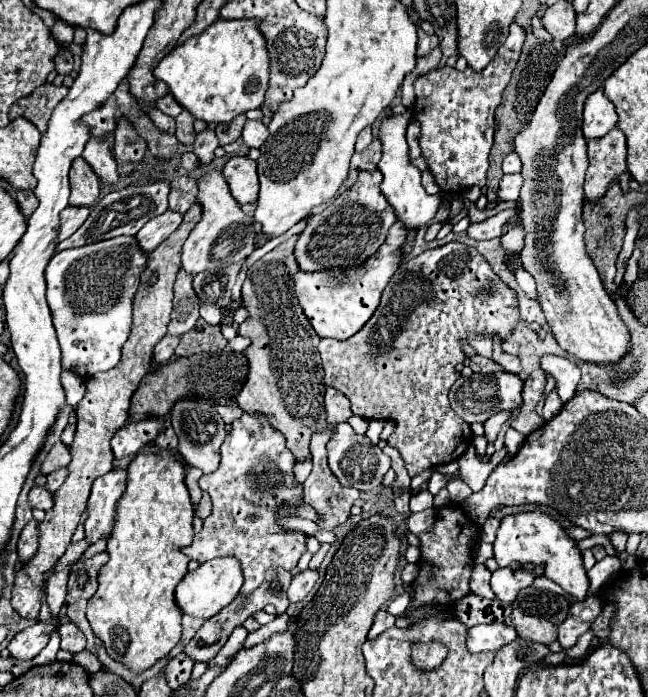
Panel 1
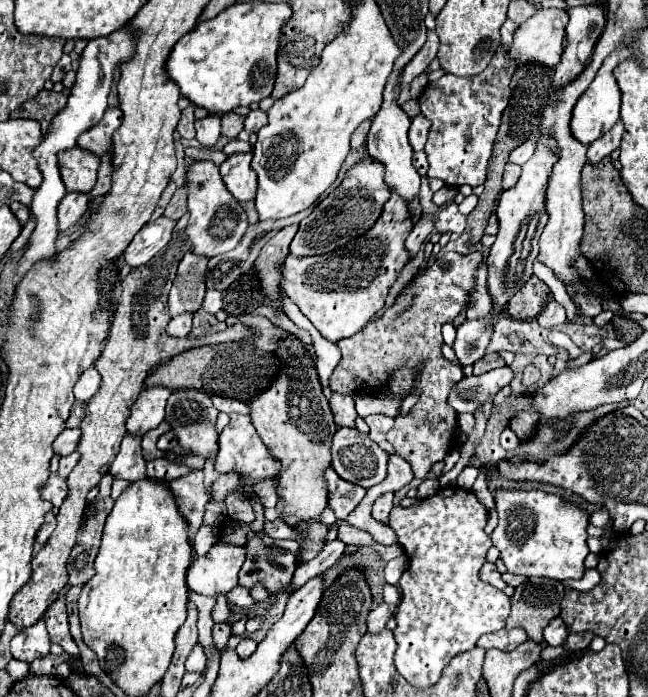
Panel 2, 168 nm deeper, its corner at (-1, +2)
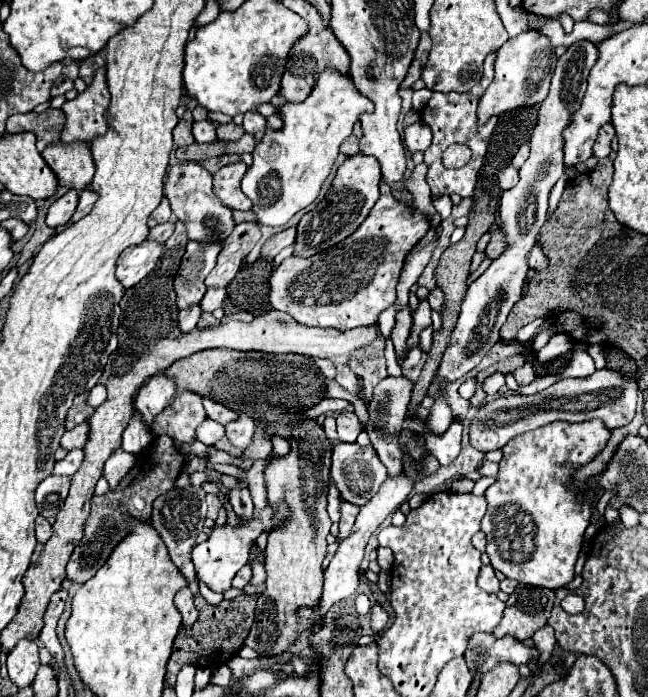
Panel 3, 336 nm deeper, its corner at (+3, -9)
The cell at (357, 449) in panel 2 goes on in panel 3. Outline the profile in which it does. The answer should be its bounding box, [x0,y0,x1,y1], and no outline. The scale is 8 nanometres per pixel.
[331,442,387,506]

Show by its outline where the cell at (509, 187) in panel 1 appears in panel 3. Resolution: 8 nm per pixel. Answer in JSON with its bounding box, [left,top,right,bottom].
[499,166,519,190]

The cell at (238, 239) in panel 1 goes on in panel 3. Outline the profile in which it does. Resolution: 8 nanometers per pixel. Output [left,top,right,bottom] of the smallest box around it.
[165,162,235,244]

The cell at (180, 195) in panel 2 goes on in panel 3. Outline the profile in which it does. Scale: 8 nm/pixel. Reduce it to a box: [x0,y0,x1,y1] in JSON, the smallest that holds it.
[149,222,175,244]

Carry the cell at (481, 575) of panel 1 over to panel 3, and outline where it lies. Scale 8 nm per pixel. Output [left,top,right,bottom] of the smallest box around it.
[477,566,499,594]

